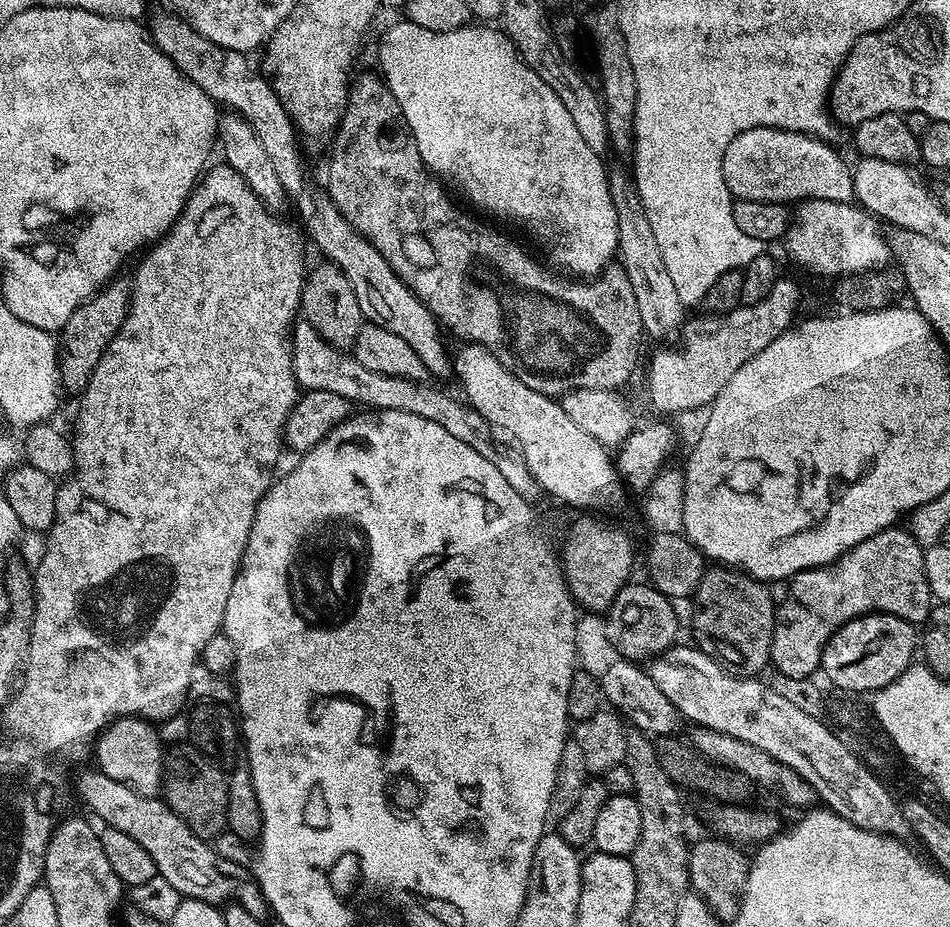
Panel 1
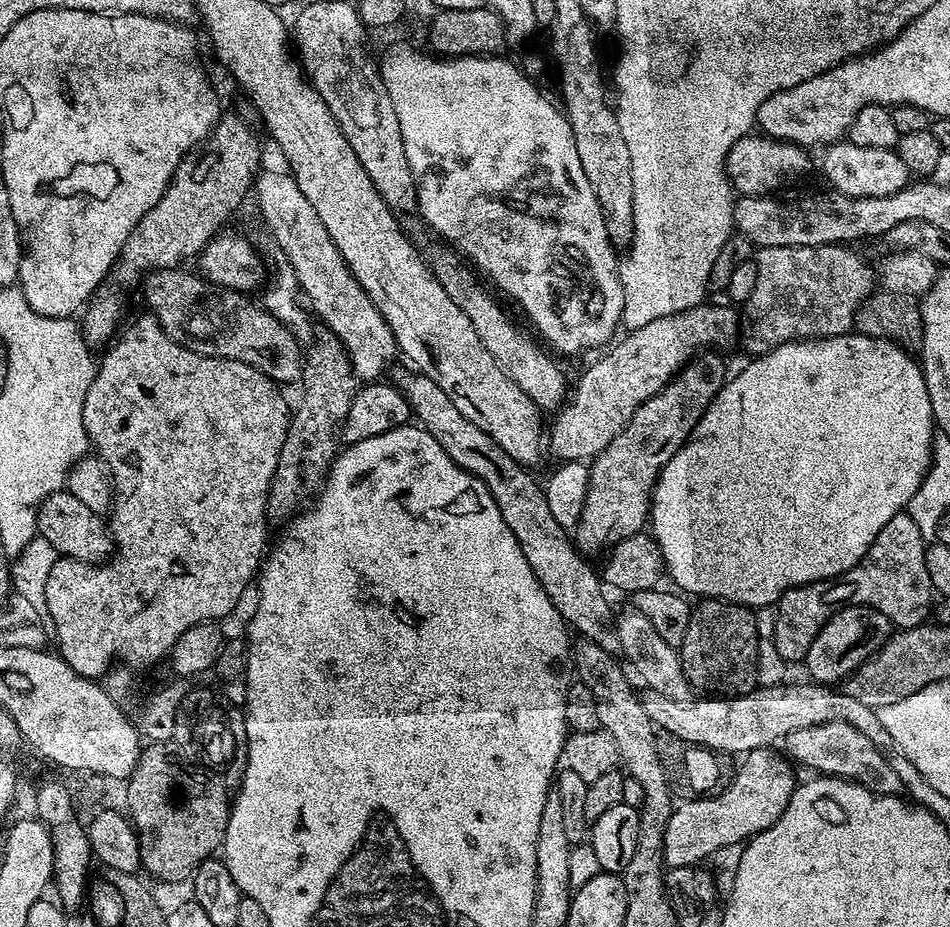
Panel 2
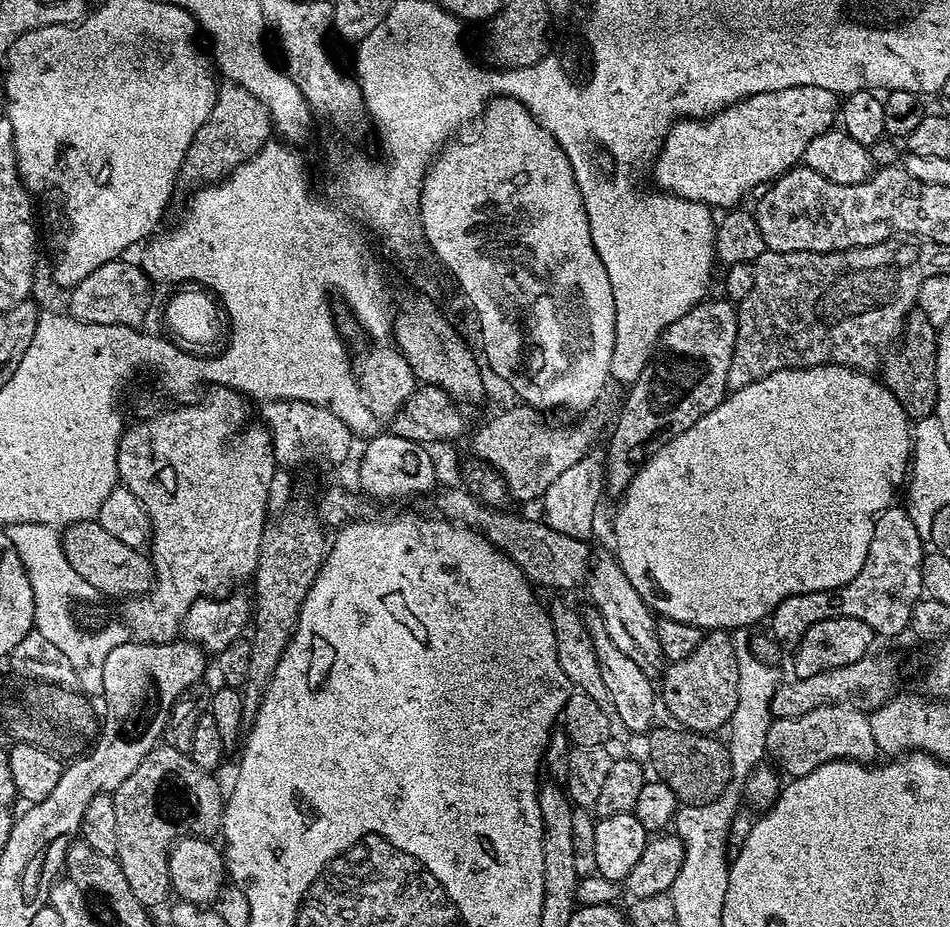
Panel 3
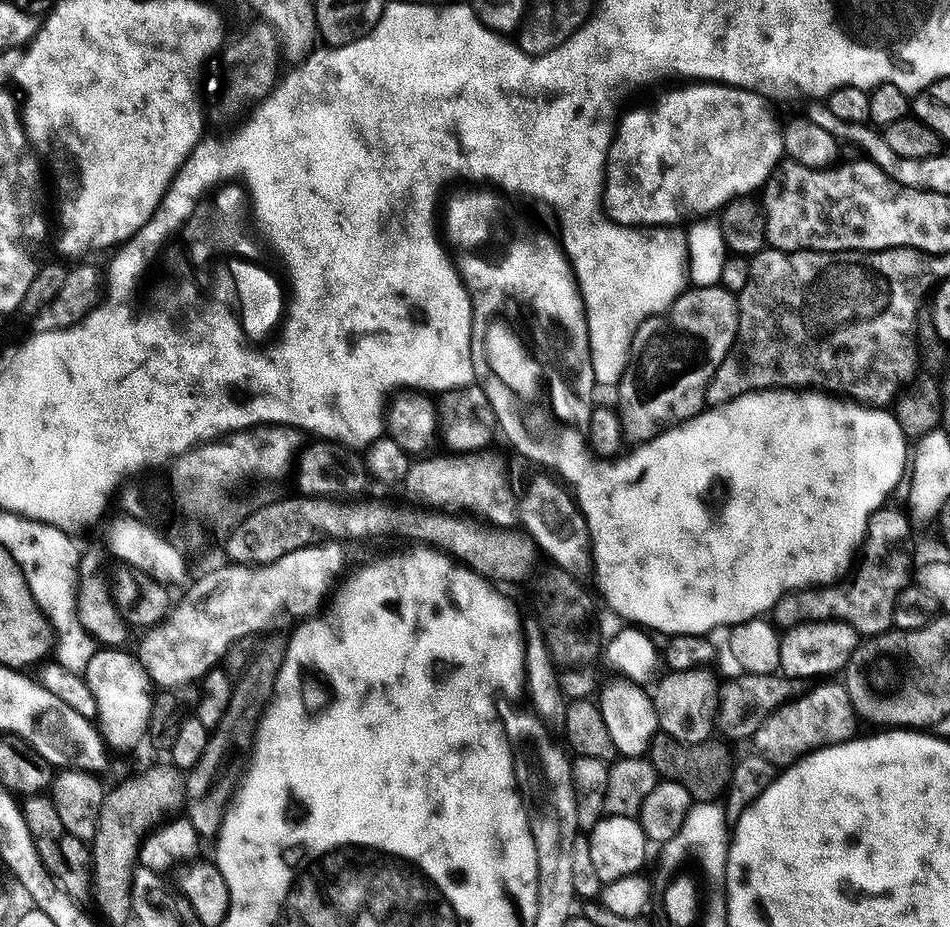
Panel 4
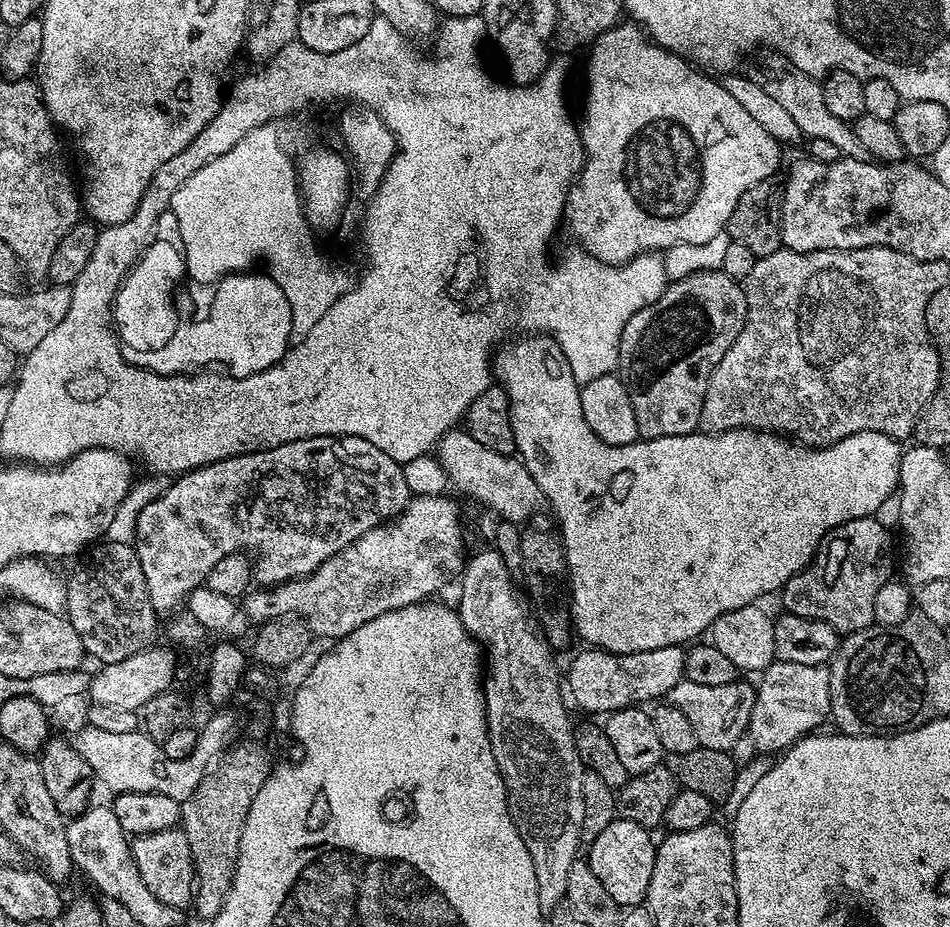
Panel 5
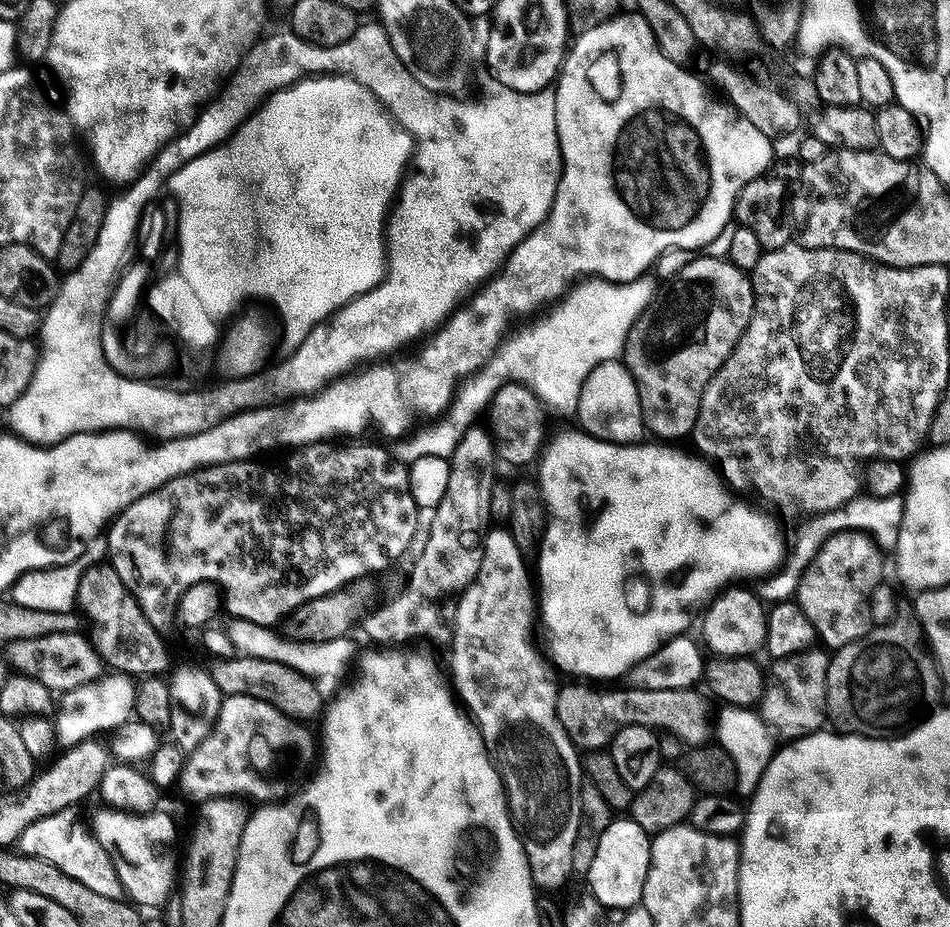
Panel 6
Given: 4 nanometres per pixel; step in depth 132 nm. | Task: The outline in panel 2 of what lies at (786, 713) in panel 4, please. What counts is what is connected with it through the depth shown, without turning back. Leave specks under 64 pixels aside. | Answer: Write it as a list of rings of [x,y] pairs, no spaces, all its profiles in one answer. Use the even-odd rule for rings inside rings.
[[[824,722],[796,730],[783,739],[782,748],[788,760],[797,765],[805,764],[806,767],[813,768],[813,773],[821,776],[839,776],[842,780],[853,780],[855,784],[860,784],[880,796],[900,796],[904,792],[902,781],[894,774],[882,748],[874,745],[862,731],[846,722]]]

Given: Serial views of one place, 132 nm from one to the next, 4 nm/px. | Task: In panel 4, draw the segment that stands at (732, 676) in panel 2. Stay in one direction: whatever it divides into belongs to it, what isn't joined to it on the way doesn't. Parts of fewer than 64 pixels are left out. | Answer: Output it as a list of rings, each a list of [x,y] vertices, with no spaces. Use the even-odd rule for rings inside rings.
[[[707,667],[663,673],[664,678],[650,692],[663,735],[687,744],[697,744],[713,735],[717,727],[716,708],[720,704],[721,681],[716,680],[712,671],[711,667]]]

